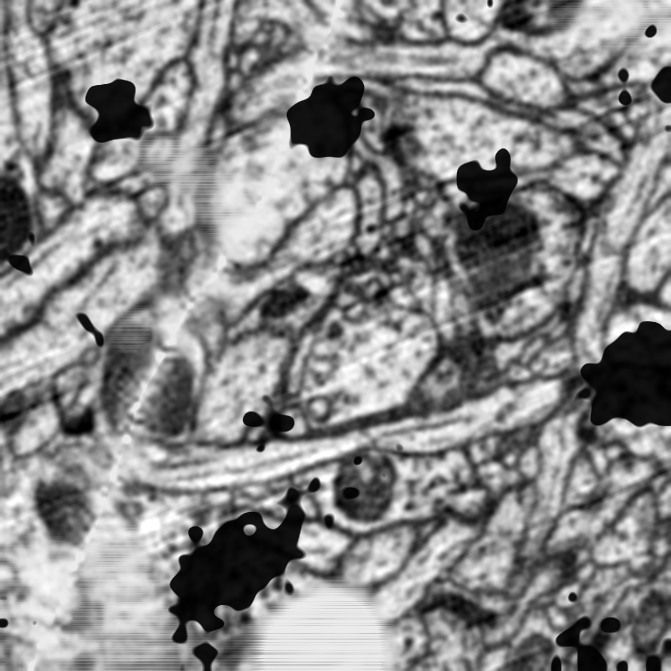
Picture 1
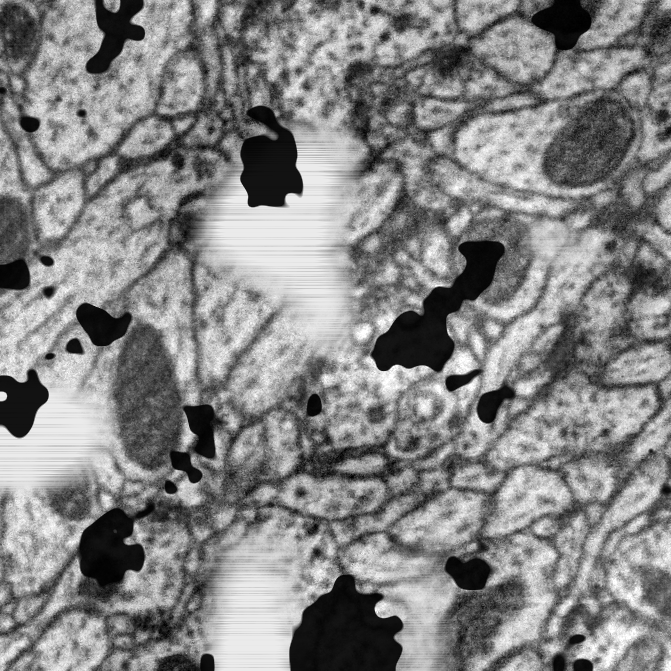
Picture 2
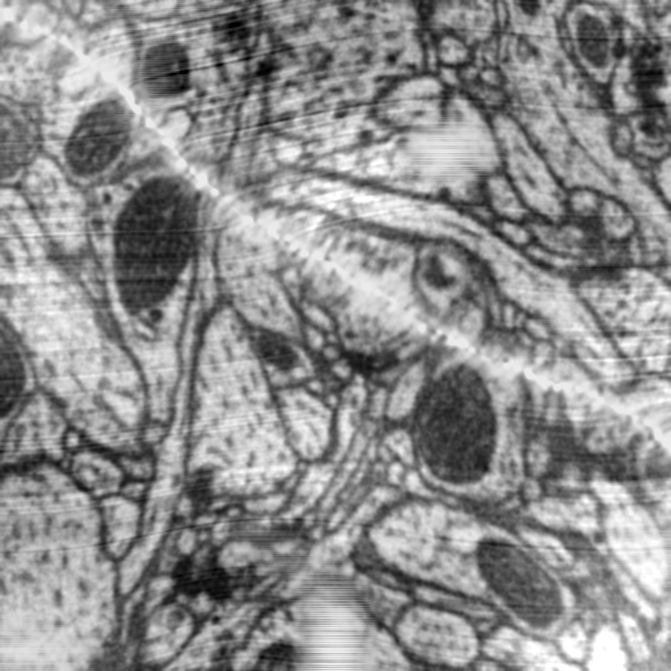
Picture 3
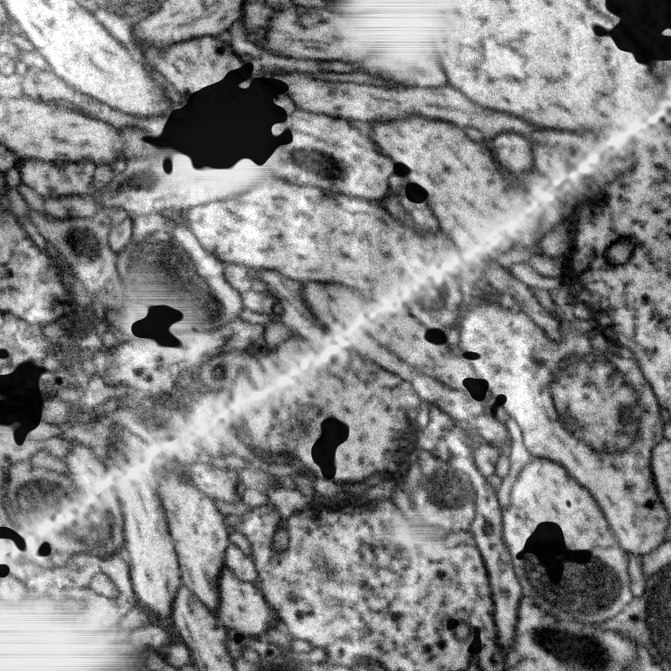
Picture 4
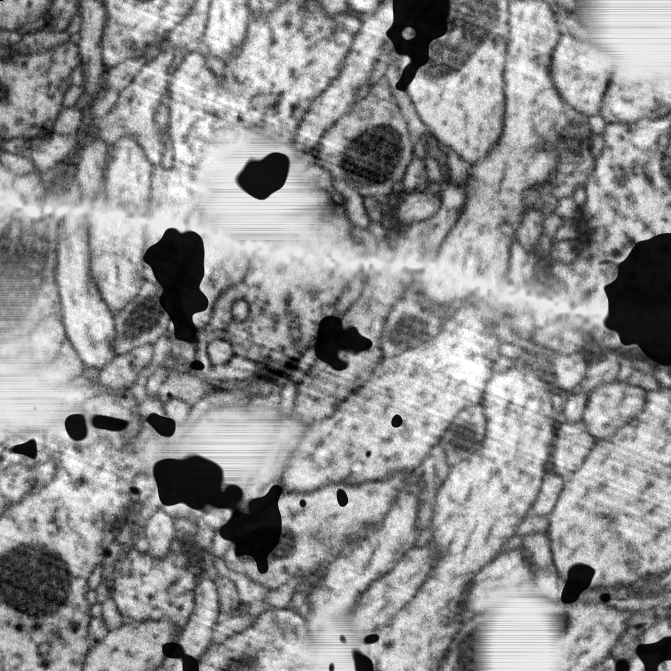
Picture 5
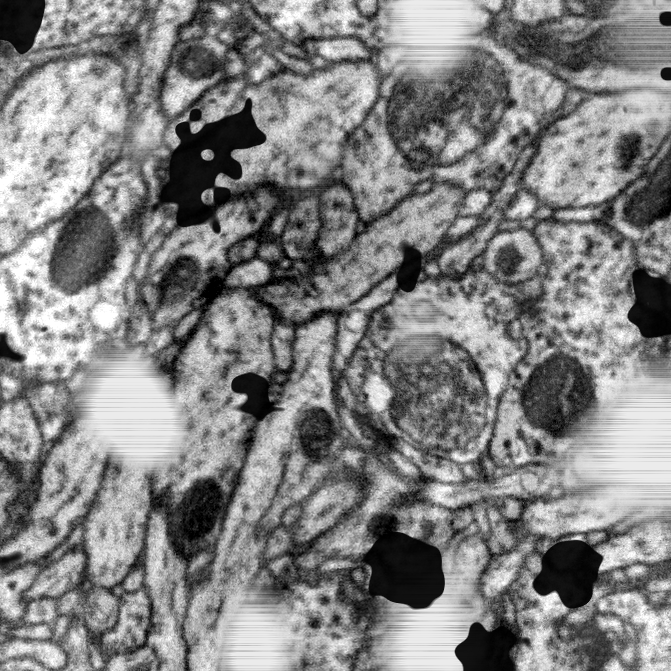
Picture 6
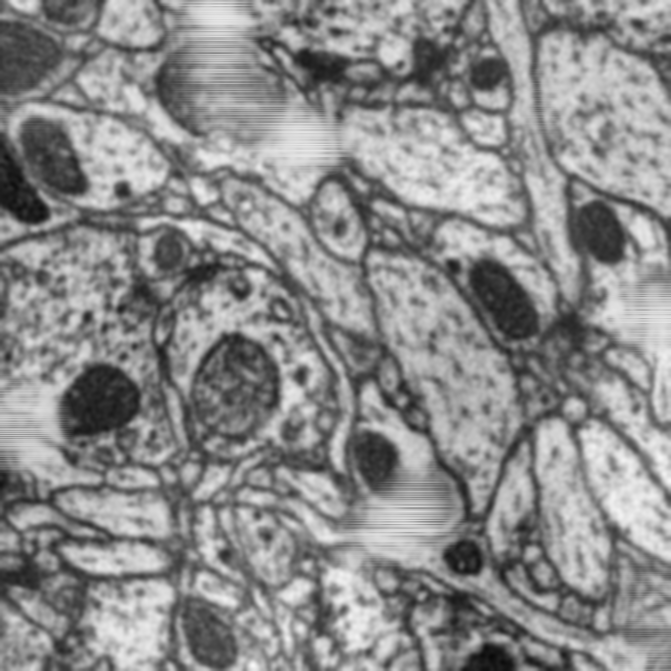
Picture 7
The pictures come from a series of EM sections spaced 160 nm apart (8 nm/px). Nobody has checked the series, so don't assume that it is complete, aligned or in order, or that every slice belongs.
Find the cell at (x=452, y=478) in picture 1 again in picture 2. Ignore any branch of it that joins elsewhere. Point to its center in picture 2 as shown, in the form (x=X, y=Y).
(x=329, y=498)

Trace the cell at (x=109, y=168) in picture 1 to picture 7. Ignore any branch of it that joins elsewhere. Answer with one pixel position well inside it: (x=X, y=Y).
(x=488, y=130)

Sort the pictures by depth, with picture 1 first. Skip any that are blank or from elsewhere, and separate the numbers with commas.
1, 3, 2, 5, 4, 7, 6

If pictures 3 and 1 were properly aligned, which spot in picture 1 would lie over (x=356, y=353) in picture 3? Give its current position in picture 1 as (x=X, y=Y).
(x=381, y=297)

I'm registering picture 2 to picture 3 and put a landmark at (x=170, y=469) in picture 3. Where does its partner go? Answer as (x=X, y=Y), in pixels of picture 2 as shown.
(x=207, y=154)

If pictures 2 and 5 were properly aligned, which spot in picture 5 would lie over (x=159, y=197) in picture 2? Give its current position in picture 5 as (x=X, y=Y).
(x=509, y=464)

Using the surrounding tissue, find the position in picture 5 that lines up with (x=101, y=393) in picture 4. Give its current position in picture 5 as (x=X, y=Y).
(x=97, y=379)

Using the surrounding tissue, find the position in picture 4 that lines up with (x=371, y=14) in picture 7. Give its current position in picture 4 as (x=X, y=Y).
(x=659, y=256)

